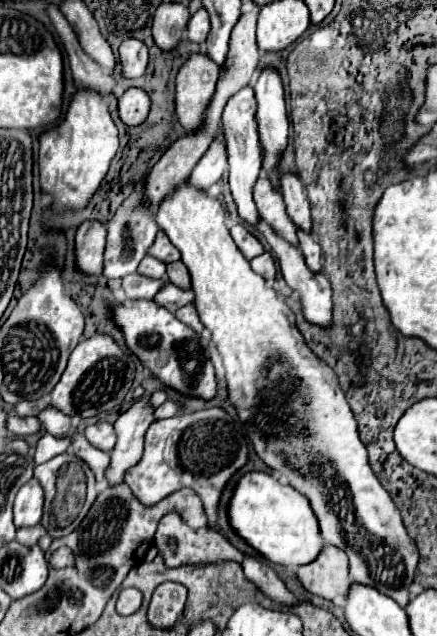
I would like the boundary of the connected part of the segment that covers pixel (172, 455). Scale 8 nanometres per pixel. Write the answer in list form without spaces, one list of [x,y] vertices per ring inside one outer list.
[[[211,407],[179,417],[153,421],[145,433],[143,457],[135,467],[125,471],[125,483],[131,487],[131,491],[143,505],[155,505],[169,493],[179,491],[183,487],[191,487],[201,497],[209,523],[215,525],[215,509],[219,503],[219,495],[229,477],[239,467],[243,467],[245,461],[245,427],[239,419],[227,415],[223,409]]]

